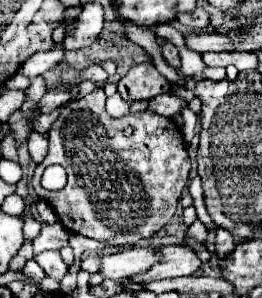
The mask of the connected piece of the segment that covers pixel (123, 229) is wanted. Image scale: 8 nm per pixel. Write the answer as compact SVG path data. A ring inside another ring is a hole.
M94 88L86 98L66 104L66 108L62 110L62 114L58 116L58 120L52 124L48 132L50 148L44 162L36 166L32 186L38 198L44 198L54 208L58 220L70 232L98 242L106 242L110 246L134 246L150 238L152 234L156 234L162 226L166 226L172 220L180 194L188 184L190 158L186 152L182 130L174 120L156 116L148 110L124 118L110 118L110 114L104 108L104 102L106 102L104 90ZM126 126L134 126L132 136L122 136L122 130ZM50 164L64 166L68 174L68 184L60 192L48 192L40 186L42 172Z

